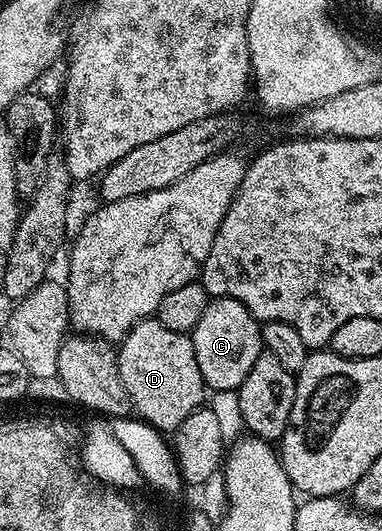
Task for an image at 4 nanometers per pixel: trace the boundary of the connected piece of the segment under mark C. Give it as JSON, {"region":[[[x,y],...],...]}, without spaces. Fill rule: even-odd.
{"region":[[[228,297],[208,300],[205,315],[197,319],[197,327],[189,336],[197,355],[197,367],[201,367],[203,384],[208,390],[238,390],[253,363],[257,363],[257,355],[265,352],[260,322],[241,303],[237,303],[237,299]]]}

